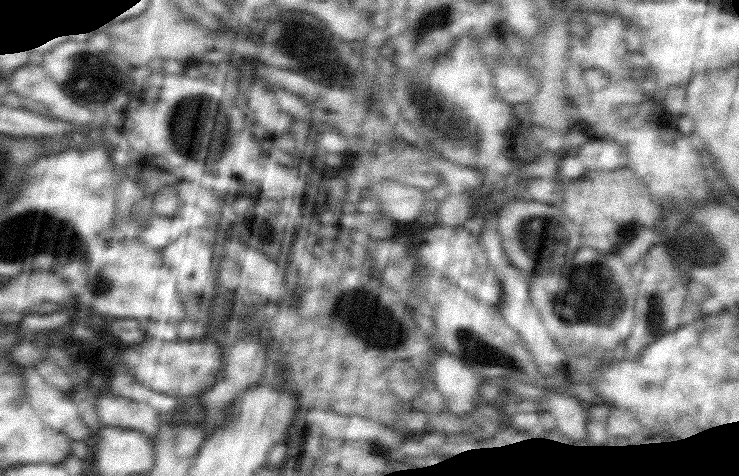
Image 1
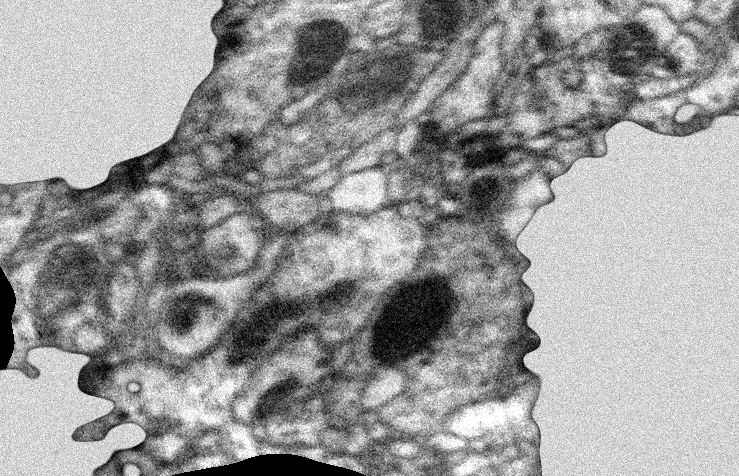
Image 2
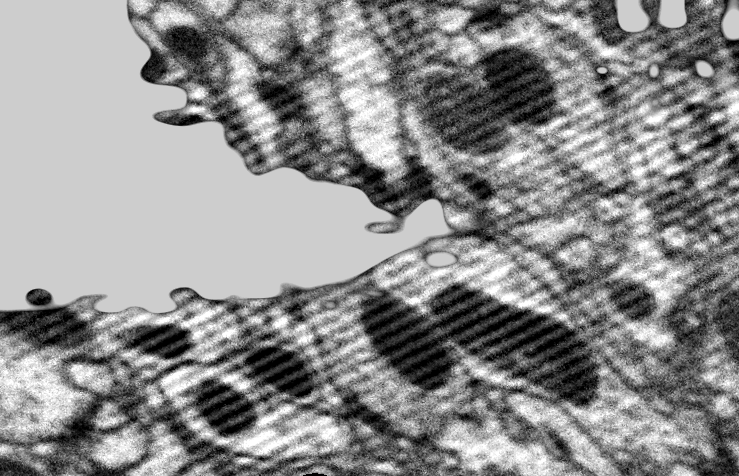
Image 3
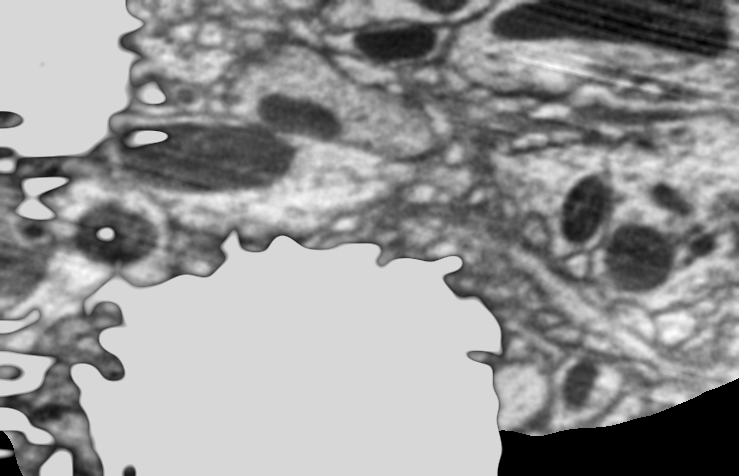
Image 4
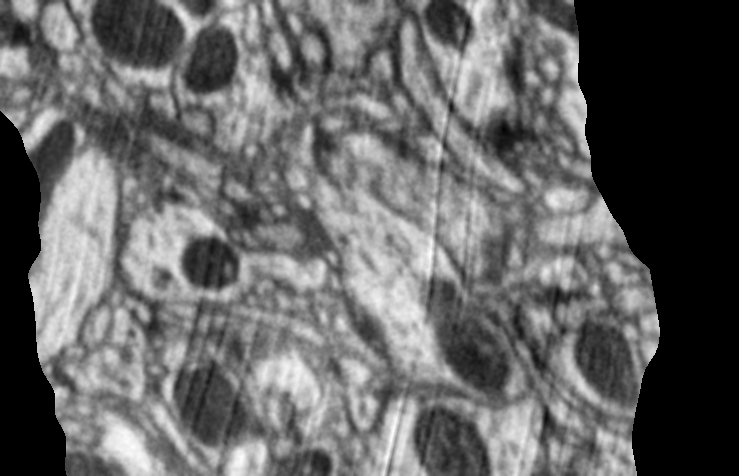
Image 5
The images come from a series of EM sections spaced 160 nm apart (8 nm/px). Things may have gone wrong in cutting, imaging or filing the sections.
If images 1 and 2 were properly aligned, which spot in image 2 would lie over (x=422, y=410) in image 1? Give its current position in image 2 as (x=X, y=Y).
(x=377, y=415)

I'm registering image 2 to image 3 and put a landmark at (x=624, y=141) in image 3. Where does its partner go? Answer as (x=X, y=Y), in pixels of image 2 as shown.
(x=201, y=107)

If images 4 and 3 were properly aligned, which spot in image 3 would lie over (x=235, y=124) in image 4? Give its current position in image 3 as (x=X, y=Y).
(x=467, y=361)

